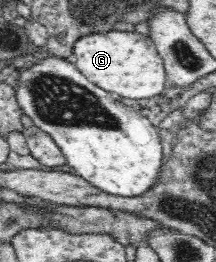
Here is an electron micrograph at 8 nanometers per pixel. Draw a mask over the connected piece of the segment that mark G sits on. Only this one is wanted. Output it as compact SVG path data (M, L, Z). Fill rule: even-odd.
M136 31L87 33L75 41L73 53L76 55L76 67L90 83L126 99L154 97L162 93L168 83L163 59L154 42L149 36Z

